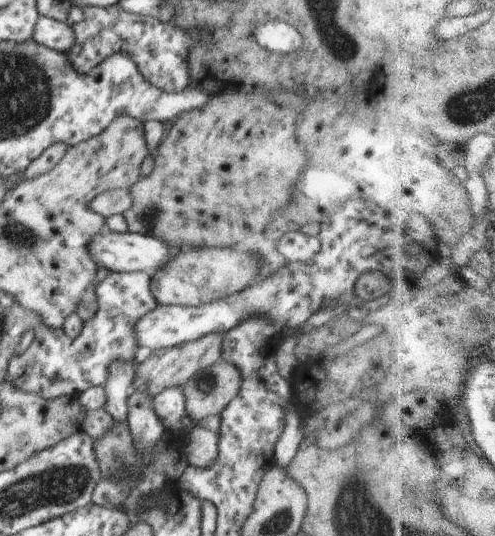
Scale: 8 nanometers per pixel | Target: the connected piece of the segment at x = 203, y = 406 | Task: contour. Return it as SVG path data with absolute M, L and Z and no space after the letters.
M223 360L196 373L181 387L186 399L184 404L187 415L195 425L204 417L219 415L237 397L241 380L240 371Z

